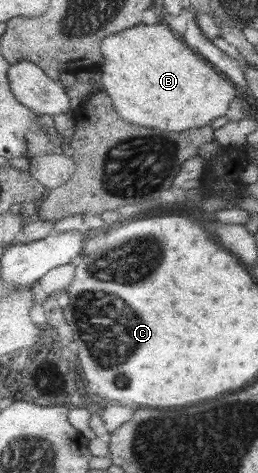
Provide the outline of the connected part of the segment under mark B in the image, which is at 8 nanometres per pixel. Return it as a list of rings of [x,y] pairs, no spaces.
[[[163,22],[153,26],[139,24],[125,32],[105,38],[102,43],[105,64],[101,67],[99,87],[111,96],[119,114],[135,124],[181,132],[207,126],[221,116],[227,116],[231,102],[237,98],[233,82],[185,44],[183,37],[176,34]]]

